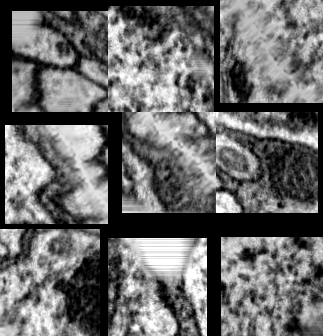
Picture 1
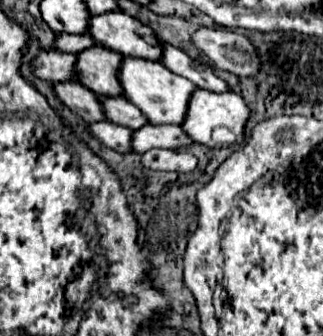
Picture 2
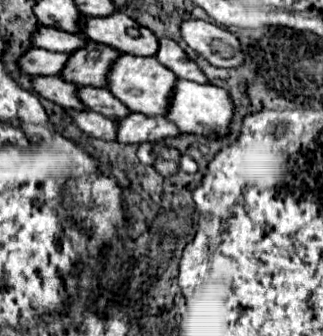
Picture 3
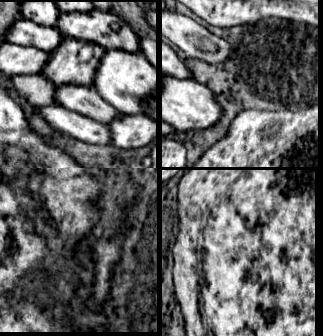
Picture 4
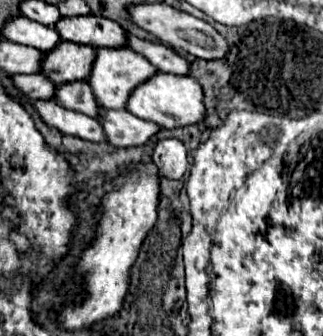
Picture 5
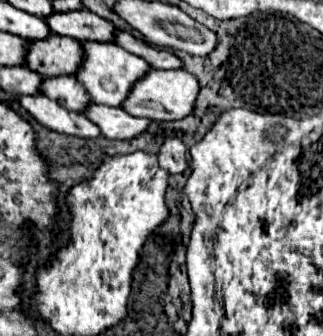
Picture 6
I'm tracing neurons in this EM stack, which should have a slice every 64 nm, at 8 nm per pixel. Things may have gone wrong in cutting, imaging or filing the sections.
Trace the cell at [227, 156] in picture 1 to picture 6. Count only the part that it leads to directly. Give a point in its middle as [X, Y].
[167, 27]

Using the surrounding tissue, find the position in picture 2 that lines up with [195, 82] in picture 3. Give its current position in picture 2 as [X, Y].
[200, 85]

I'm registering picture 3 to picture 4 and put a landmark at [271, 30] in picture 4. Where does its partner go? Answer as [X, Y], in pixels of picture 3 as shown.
[273, 33]

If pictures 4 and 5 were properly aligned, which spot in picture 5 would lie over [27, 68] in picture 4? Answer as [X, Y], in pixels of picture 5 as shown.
[40, 70]

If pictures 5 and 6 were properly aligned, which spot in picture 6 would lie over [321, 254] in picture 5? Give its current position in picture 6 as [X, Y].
[317, 246]

